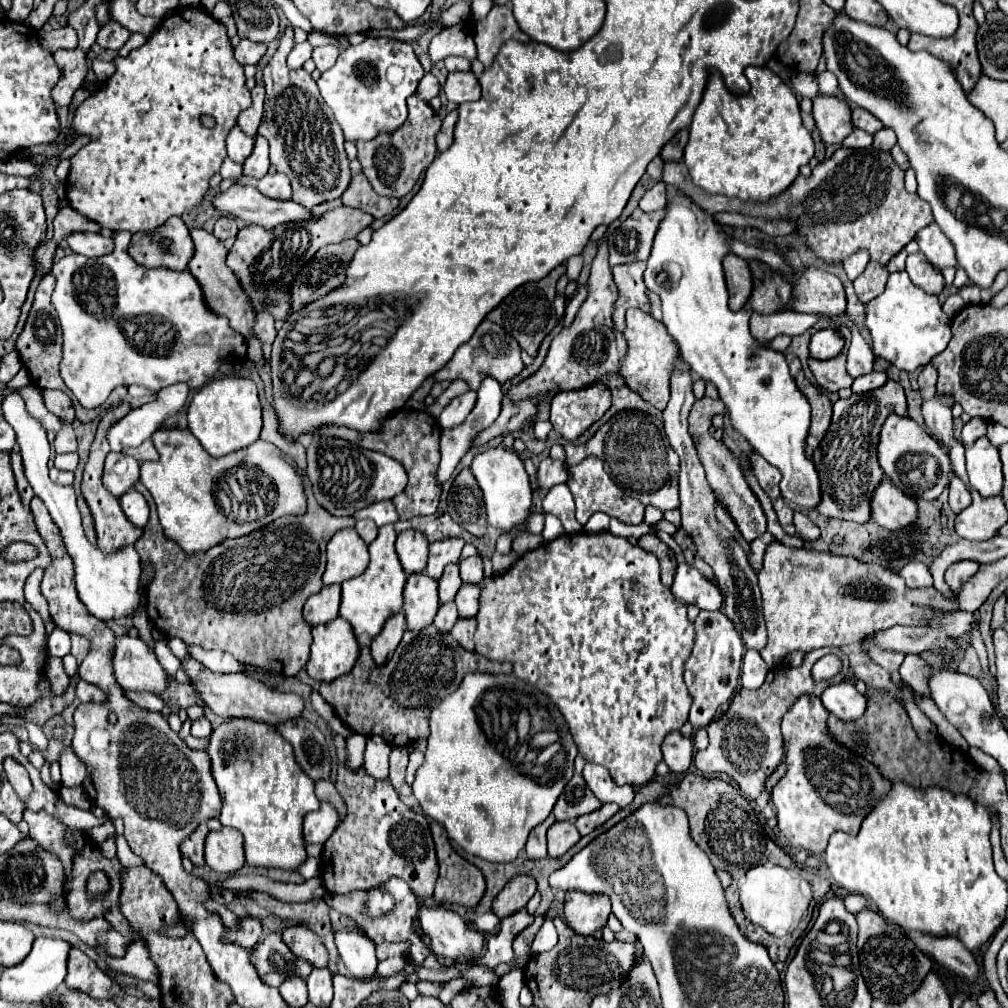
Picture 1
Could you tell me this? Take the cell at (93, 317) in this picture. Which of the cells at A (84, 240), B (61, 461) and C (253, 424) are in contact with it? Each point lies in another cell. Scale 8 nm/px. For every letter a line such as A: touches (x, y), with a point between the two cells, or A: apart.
A: touches (97, 256)
B: apart
C: touches (207, 382)

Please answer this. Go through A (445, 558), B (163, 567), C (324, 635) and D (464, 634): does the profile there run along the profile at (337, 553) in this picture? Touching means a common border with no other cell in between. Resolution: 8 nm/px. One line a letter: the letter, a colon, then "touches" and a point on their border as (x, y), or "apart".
A: apart
B: touches (325, 552)
C: apart
D: apart

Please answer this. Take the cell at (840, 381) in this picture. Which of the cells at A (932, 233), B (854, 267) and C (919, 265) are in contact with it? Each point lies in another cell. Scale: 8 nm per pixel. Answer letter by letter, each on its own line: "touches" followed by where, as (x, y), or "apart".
A: apart
B: apart
C: apart

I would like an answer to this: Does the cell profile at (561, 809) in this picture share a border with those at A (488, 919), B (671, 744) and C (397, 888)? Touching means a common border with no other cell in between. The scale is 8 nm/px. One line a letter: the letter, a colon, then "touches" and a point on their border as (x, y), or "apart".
A: apart
B: apart
C: apart

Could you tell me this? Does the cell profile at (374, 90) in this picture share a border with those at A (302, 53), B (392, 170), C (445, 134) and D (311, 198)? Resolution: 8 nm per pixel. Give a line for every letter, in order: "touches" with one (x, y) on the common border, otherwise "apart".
A: apart
B: touches (393, 130)
C: apart
D: touches (330, 110)

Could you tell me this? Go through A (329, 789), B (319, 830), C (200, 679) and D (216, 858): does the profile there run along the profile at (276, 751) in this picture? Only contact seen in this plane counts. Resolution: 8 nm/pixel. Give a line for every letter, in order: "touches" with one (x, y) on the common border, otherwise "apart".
A: touches (315, 792)
B: touches (303, 822)
C: touches (253, 719)
D: touches (243, 840)

